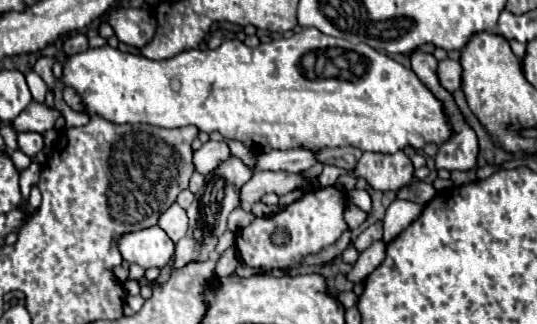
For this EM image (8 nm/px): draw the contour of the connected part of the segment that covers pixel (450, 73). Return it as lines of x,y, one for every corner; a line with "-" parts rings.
441,60
439,62
439,80
441,80
441,86
449,92
455,92
461,88
461,64
455,62
455,60

